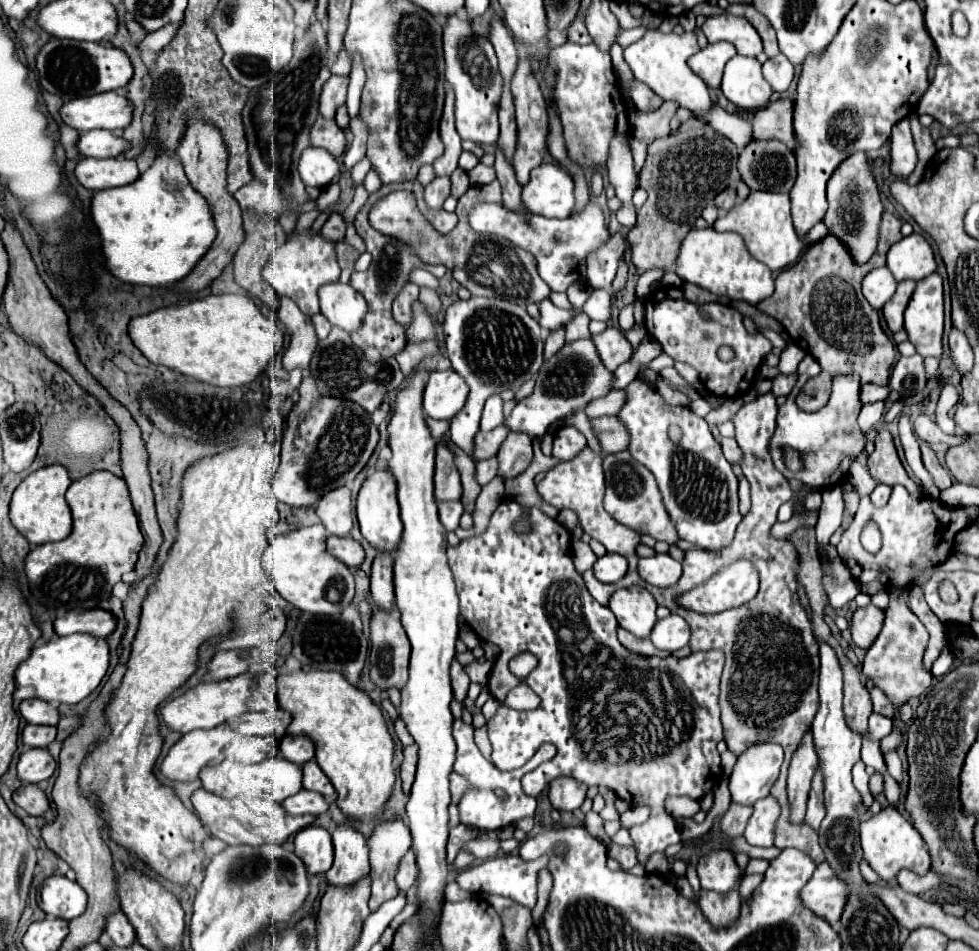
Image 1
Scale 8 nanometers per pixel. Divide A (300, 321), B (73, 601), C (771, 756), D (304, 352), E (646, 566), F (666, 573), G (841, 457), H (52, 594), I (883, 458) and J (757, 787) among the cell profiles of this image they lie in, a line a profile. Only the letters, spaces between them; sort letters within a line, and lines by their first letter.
A D
B H
C J
E F
G
I

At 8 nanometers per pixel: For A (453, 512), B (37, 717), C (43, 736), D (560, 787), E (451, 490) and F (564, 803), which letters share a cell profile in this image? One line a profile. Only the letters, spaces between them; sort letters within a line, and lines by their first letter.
A
B
C
D F
E

